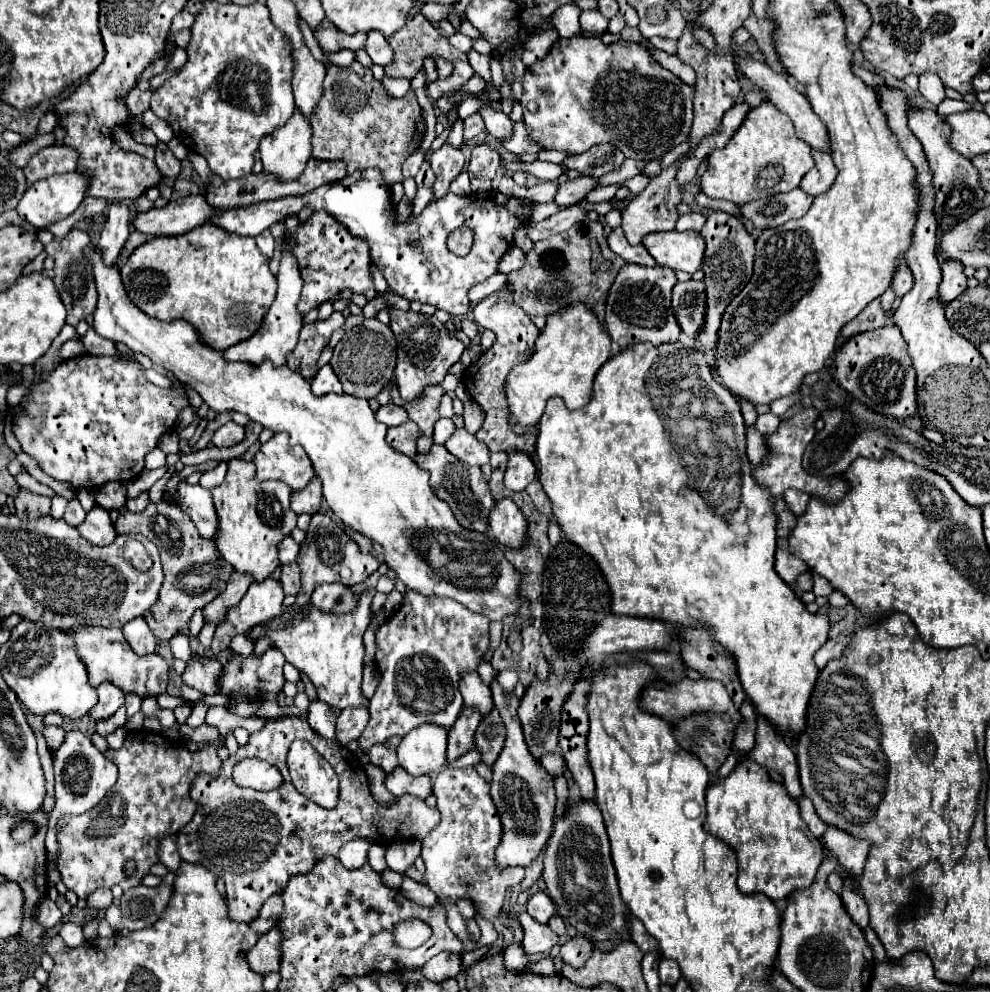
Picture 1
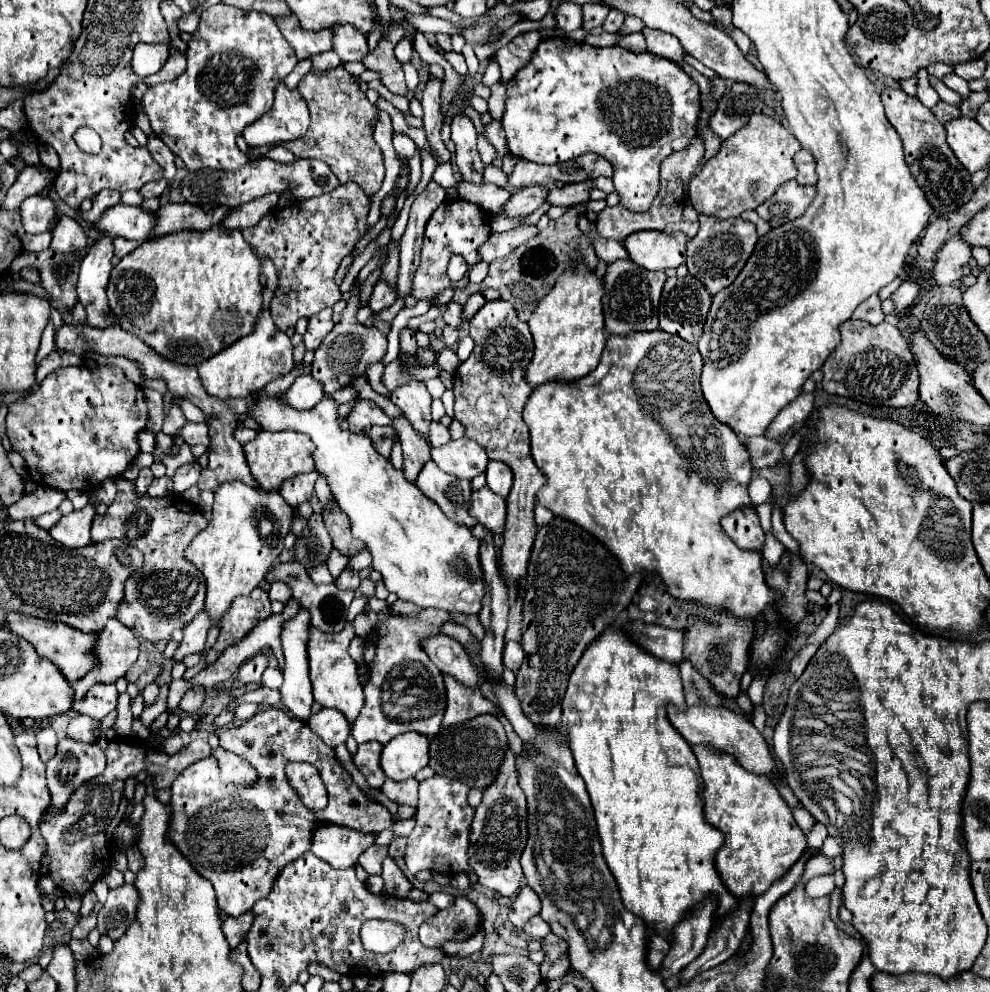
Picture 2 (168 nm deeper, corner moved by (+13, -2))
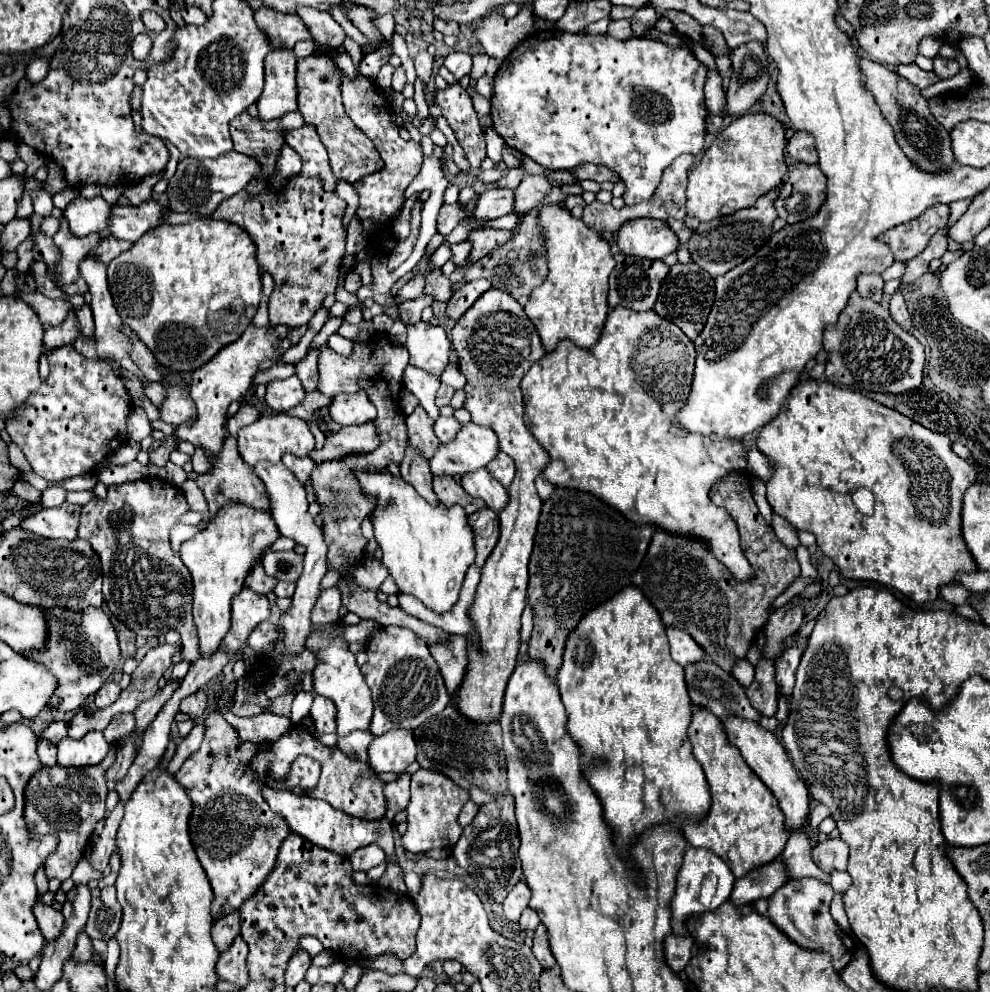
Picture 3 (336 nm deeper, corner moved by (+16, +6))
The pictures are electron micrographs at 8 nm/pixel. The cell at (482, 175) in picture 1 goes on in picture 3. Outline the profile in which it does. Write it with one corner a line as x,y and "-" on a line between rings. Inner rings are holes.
456,82
446,90
436,92
434,106
442,110
442,116
454,130
456,140
464,148
470,166
474,170
480,168
480,162
486,158
486,144
484,144
484,132
480,128
468,92

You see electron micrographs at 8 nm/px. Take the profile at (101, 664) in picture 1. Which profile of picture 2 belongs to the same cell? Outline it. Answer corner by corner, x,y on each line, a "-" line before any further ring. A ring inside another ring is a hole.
9,612
5,616
5,622
1,624
1,628
7,628
11,632
15,632
17,636
23,636
23,640
31,642
31,646
35,648
35,652
39,652
39,656
51,660
61,674
67,680
79,680
81,676
85,676
91,668
93,668
93,654
91,654
91,646
95,640
95,634
85,634
79,632
67,624
59,624
53,620
41,620
41,618
31,618
19,612

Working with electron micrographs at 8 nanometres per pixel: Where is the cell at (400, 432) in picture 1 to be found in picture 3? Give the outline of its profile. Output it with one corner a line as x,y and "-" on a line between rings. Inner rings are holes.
366,422
358,426
354,424
340,428
338,432
326,438
322,450
314,450
310,452
310,456
316,464
320,464
324,460
336,460
354,452
372,452
378,446
380,446
380,436
376,432
376,426
374,422

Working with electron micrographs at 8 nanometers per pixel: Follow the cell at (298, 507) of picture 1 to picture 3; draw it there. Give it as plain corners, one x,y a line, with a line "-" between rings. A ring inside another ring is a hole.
288,454
288,456
282,458
282,462
286,464
286,468
288,468
288,470
290,470
302,484
306,484
306,482
310,480
310,472
312,472
312,468
316,466
314,460
312,460
310,456
306,456
306,458
298,458
298,456

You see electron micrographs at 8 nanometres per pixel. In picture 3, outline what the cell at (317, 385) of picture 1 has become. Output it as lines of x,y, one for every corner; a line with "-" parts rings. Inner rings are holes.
290,376
286,380
276,380
268,384
266,392
266,404
272,410
290,410
296,404
300,404
306,396
304,386
296,376

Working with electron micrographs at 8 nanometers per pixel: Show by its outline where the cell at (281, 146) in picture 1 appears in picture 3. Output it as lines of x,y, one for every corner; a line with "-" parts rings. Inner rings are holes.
274,50
264,60
266,84
258,100
258,118
268,122
282,118
288,112
298,110
298,86
296,86
296,58
292,50

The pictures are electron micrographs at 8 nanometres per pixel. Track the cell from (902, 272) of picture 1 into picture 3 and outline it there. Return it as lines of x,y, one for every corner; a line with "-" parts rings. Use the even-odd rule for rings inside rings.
898,288
898,290
892,294
892,298
890,298
890,314
892,314
892,318
894,318
900,326
904,326
904,328
908,328
908,326
912,324
910,314
908,314
908,310
906,310
904,294
902,294
900,288

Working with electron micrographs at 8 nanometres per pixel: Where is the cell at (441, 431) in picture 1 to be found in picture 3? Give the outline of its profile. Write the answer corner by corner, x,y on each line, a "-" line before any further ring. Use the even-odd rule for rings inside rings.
440,416
434,422
434,432
436,432
436,436
438,436
440,442
452,440
458,430
460,430
460,424
456,422
456,418
444,418
444,416

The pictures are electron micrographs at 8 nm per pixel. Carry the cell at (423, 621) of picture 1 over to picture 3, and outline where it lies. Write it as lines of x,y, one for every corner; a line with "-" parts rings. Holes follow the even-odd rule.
380,628
366,646
368,662
362,666
366,684
370,686
374,700
374,716
370,732
380,736
392,728
418,728
424,720
440,714
450,698
440,676
436,660
430,656
428,646
408,628

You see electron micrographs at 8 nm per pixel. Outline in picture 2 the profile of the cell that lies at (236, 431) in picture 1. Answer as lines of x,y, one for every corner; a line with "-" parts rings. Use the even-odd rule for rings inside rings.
185,422
183,428
177,432
183,442
187,442
189,446
195,444
203,444
209,446
209,434
207,434
207,424
195,424
195,422

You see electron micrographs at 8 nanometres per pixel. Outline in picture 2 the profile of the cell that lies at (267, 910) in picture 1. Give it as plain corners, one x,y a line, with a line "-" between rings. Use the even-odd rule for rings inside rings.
247,912
247,914
239,916
239,918
229,916
223,922
223,932
225,932
225,938
227,938
231,948
237,948
243,942
243,938
245,938
247,930
251,928
251,924
253,924
253,912

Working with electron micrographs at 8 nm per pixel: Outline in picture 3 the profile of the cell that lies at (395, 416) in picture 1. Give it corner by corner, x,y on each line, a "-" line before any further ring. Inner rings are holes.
364,390
356,394
338,394
330,404
330,418
342,426
364,424
368,420
374,420
374,416
376,416
376,406
370,402

